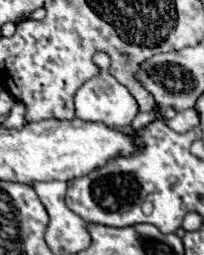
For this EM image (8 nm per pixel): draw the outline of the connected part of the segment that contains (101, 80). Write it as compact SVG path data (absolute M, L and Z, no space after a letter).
M109 72L97 74L75 92L75 116L87 122L123 128L133 122L137 110L135 98Z

